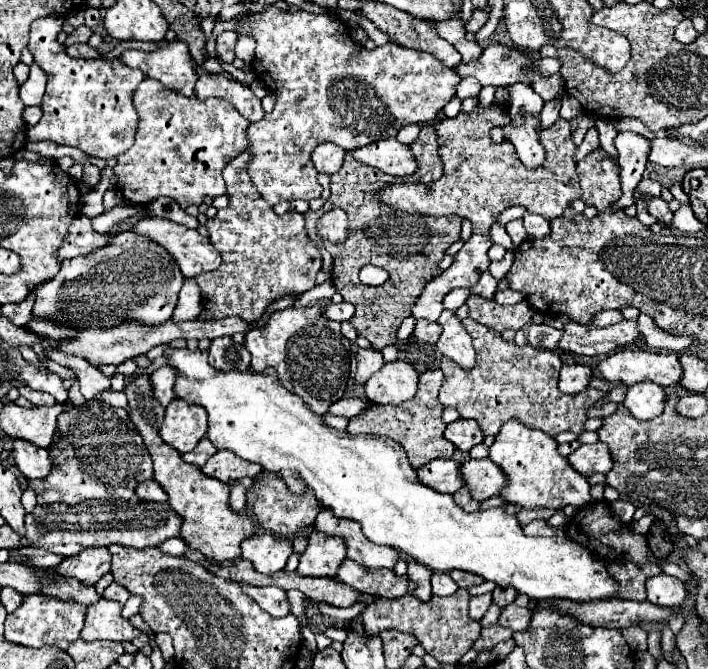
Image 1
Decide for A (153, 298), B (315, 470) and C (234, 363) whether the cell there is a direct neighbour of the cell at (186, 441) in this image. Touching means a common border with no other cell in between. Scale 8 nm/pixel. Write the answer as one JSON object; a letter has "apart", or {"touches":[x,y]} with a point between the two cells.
{"A":"apart","B":{"touches":[198,405]},"C":"apart"}

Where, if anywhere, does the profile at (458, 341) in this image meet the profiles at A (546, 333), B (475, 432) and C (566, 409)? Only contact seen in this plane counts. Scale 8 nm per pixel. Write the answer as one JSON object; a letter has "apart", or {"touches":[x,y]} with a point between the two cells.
{"A":"apart","B":"apart","C":{"touches":[473,348]}}

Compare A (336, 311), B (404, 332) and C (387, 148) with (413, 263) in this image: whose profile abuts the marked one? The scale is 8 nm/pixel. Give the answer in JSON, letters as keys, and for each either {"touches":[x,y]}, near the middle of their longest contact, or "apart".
{"A":{"touches":[353,306]},"B":{"touches":[399,325]},"C":{"touches":[383,171]}}

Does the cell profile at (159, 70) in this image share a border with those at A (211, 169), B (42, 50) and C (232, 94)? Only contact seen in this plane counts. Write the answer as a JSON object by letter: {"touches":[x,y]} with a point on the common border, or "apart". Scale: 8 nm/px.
{"A":{"touches":[167,88]},"B":{"touches":[133,67]},"C":{"touches":[194,86]}}

